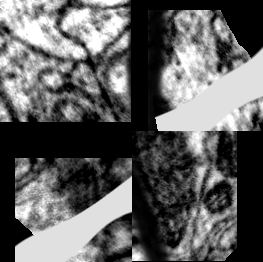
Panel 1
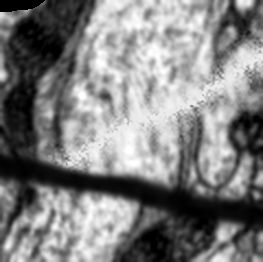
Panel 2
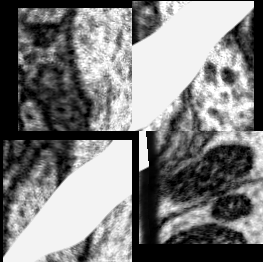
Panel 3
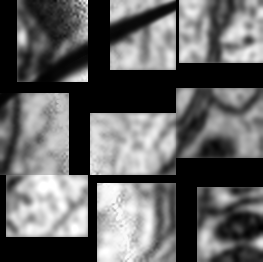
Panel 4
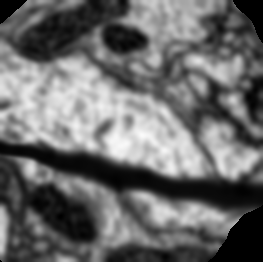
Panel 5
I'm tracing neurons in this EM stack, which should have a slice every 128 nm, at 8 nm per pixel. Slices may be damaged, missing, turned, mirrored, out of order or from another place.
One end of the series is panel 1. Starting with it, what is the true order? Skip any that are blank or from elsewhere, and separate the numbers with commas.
1, 3, 4, 2, 5

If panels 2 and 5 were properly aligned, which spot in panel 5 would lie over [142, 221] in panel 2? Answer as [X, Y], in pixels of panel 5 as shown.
[72, 56]

